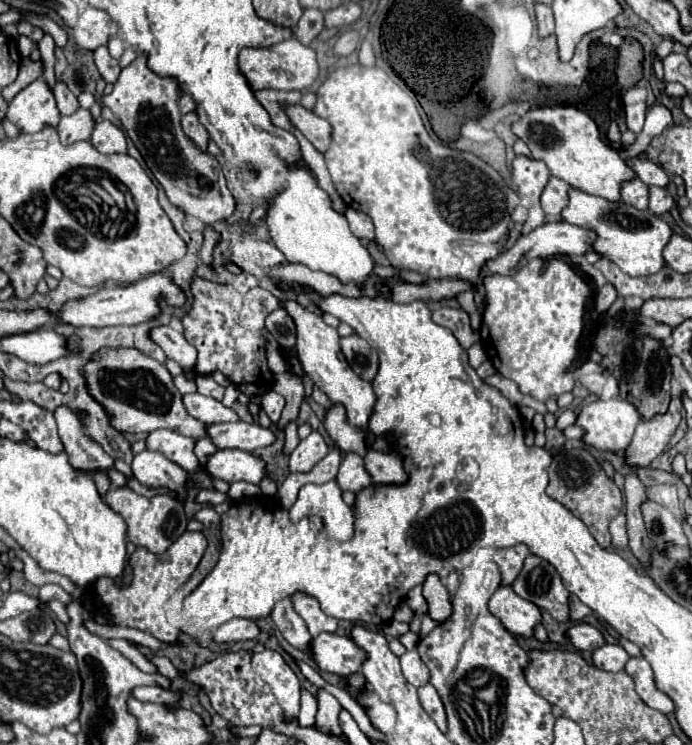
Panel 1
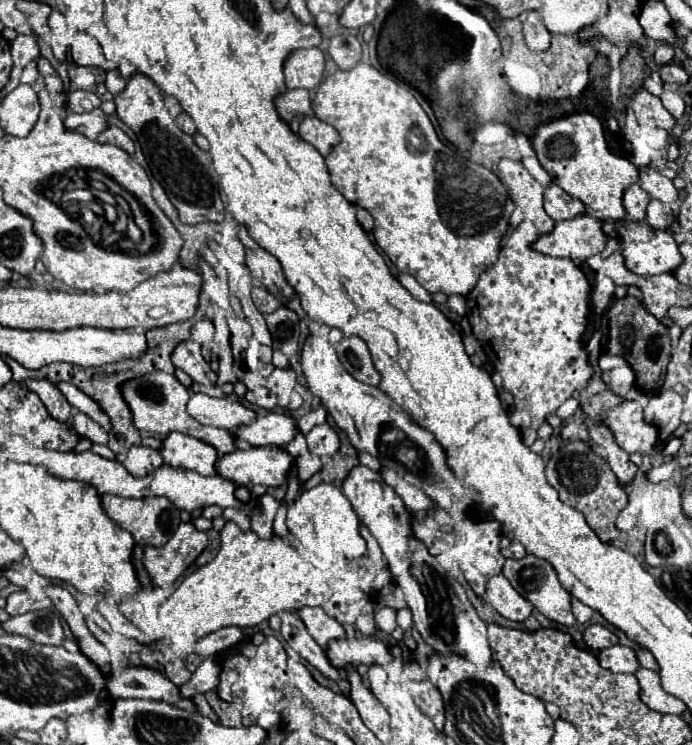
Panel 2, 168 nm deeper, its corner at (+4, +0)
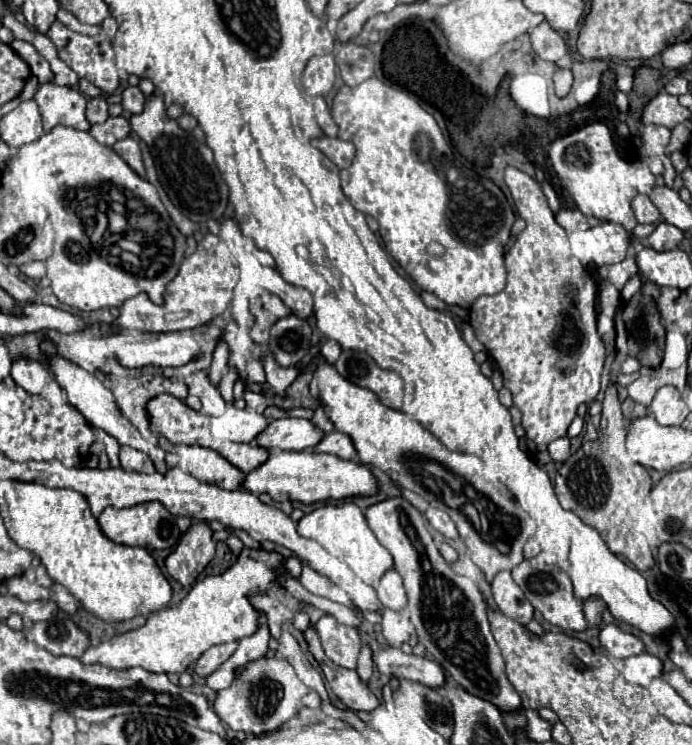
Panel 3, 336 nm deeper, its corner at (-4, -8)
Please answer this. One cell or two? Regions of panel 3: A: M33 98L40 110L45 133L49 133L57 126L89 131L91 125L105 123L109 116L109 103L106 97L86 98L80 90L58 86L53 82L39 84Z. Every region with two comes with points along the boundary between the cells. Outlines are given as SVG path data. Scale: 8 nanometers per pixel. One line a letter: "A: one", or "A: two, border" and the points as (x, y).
A: two, border (87, 98), (84, 113), (91, 124)

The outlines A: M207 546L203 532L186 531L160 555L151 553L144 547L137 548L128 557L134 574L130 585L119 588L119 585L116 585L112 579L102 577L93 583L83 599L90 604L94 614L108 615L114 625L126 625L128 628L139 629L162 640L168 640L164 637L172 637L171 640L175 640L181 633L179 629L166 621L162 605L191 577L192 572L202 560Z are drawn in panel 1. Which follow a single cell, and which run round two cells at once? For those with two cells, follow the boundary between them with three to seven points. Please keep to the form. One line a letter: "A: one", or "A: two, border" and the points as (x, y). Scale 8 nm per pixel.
A: one

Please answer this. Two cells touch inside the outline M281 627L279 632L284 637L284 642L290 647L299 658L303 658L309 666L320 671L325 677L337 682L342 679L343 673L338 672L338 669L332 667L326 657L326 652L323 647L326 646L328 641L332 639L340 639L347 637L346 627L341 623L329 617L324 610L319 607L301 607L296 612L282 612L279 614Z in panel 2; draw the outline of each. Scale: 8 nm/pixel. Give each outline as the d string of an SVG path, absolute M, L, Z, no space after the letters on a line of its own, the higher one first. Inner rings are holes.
M301 607L296 612L302 621L304 628L313 637L318 645L325 647L328 641L347 637L346 627L329 617L324 610L319 607Z
M282 612L279 614L281 627L279 632L284 642L299 658L303 658L309 666L320 671L325 677L337 682L342 679L343 673L332 667L326 657L322 646L314 641L304 628L302 621L295 612Z

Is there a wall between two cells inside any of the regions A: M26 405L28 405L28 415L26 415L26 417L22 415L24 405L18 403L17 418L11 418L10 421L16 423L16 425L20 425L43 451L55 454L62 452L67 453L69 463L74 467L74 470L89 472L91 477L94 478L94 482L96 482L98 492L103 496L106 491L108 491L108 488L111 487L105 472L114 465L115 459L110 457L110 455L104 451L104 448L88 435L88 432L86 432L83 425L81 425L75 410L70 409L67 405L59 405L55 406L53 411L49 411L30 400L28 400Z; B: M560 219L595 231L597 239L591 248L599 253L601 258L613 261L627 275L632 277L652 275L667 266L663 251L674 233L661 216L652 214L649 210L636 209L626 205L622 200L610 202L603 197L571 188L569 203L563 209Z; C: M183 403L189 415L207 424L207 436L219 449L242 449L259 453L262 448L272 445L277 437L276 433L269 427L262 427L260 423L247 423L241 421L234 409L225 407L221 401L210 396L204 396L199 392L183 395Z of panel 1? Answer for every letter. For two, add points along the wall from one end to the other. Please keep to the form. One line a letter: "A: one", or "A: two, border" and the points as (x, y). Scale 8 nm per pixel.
A: two, border (53, 411), (53, 419), (64, 451)
B: one
C: two, border (239, 420), (223, 422), (207, 425)

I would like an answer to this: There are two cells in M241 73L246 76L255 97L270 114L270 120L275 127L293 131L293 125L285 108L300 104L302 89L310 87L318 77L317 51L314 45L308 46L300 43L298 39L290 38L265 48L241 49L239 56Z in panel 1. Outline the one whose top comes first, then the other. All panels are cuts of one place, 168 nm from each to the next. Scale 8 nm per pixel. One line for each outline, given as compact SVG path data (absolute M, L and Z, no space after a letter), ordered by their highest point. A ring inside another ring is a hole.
M295 38L285 39L270 47L241 49L238 59L241 73L246 76L246 80L255 91L262 89L302 91L310 87L318 77L319 62L314 45L304 45Z
M262 89L255 91L255 97L270 114L270 120L275 127L293 131L293 125L285 108L290 105L300 104L301 97L303 97L301 91Z

